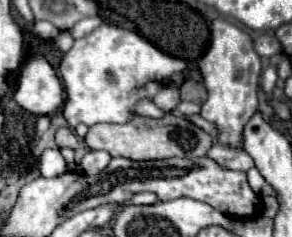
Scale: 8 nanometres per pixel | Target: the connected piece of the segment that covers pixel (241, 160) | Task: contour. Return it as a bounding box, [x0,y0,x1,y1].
[209,143,255,171]

